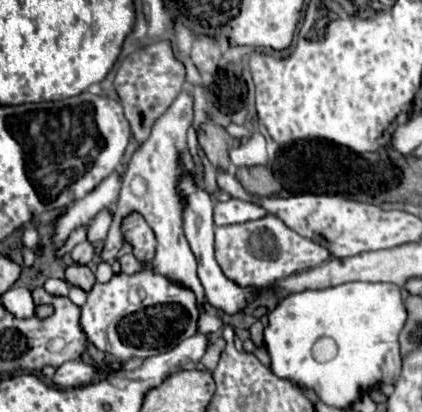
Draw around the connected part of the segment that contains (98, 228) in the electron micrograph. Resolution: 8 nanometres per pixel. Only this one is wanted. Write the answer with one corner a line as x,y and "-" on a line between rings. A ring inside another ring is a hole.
105,208
105,210
101,210
101,212
99,212
99,214
93,218
93,222
91,222
87,238
89,238
91,242
99,242
99,240
103,240
103,238
107,236
107,232
109,232
111,220
113,220
111,212
109,212
107,208

